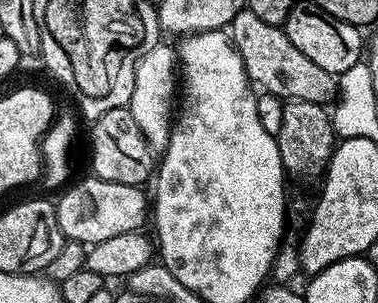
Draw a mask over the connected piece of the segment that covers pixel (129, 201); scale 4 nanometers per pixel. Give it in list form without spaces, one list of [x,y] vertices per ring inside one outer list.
[[[95,176],[87,177],[81,182],[73,181],[60,195],[65,194],[54,202],[58,228],[67,241],[91,244],[111,240],[114,236],[122,236],[122,232],[140,230],[143,227],[144,220],[148,220],[150,216],[150,198],[143,194],[145,191],[141,187],[114,184]]]

